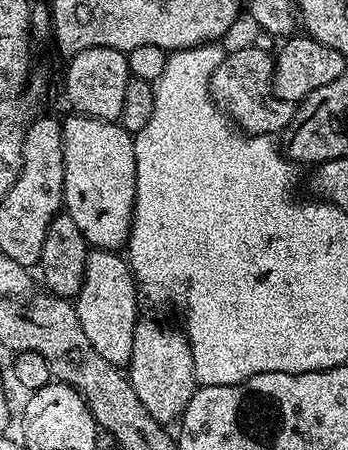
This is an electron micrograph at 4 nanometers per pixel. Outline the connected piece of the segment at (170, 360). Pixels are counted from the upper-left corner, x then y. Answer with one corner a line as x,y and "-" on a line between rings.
143,320
134,330
128,376
136,391
136,399
144,403
152,419
163,423
177,422
196,388
194,359
185,332
181,328
169,329
166,325
153,325

